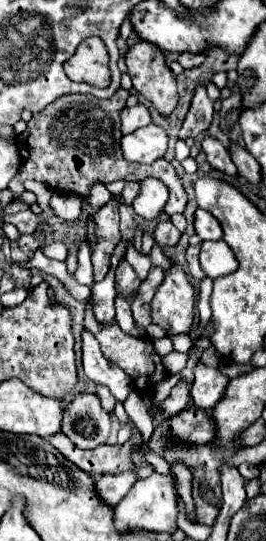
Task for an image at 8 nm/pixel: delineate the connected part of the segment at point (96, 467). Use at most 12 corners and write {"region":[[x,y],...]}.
{"region":[[65,434],[49,442],[89,474],[133,470],[131,444],[77,448]]}

